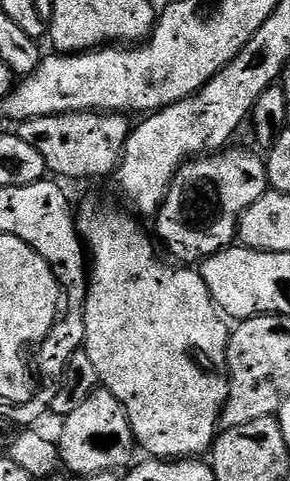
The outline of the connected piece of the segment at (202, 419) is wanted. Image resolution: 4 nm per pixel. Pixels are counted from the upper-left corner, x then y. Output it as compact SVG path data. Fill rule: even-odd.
M87 206L83 211L78 211L77 225L80 235L85 243L86 253L89 255L89 281L87 283L87 299L83 309L85 320L85 336L81 343L82 349L86 350L89 360L93 360L93 368L97 368L97 376L102 389L113 392L117 400L127 413L127 419L131 425L131 434L135 437L138 449L143 450L144 455L155 460L195 460L206 455L214 444L216 435L219 434L219 413L229 392L227 383L227 339L229 337L229 326L225 321L215 301L211 299L209 288L205 288L205 280L200 276L198 269L184 268L179 264L172 264L170 261L162 262L155 255L156 243L152 235L142 230L134 217L129 218L119 210L111 206Z

